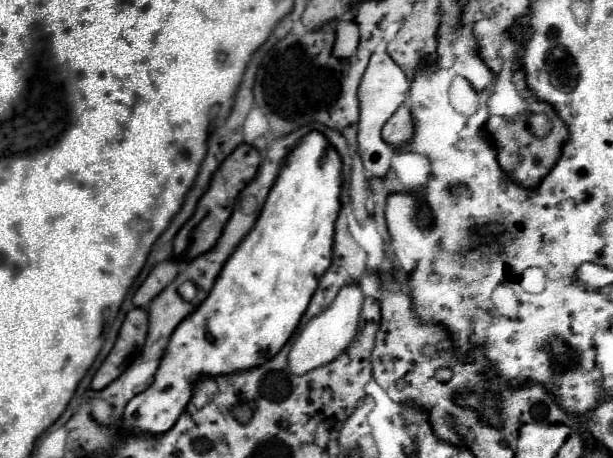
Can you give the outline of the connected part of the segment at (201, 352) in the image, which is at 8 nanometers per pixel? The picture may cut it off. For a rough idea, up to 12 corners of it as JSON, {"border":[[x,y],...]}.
{"border":[[287,153],[255,227],[173,331],[123,433],[201,375],[281,351],[331,265],[341,155]]}

